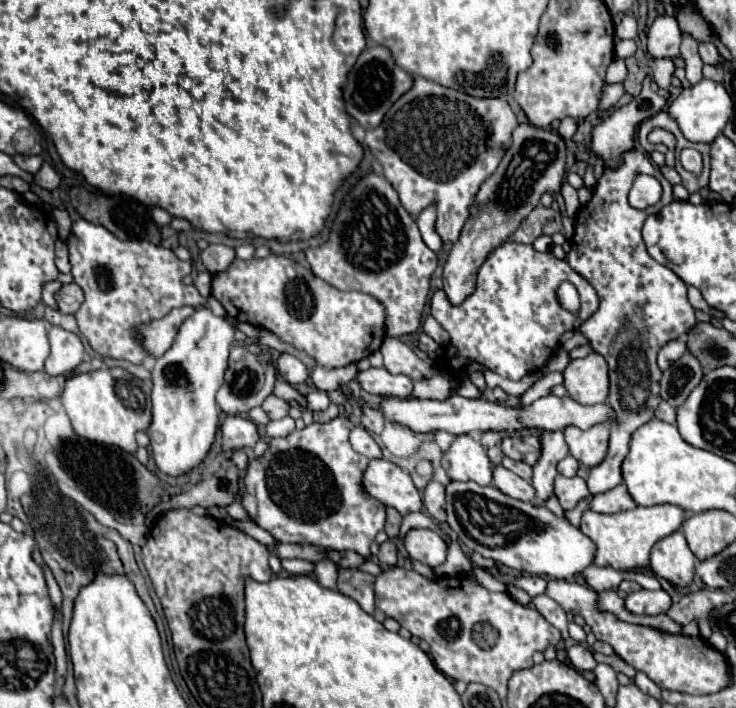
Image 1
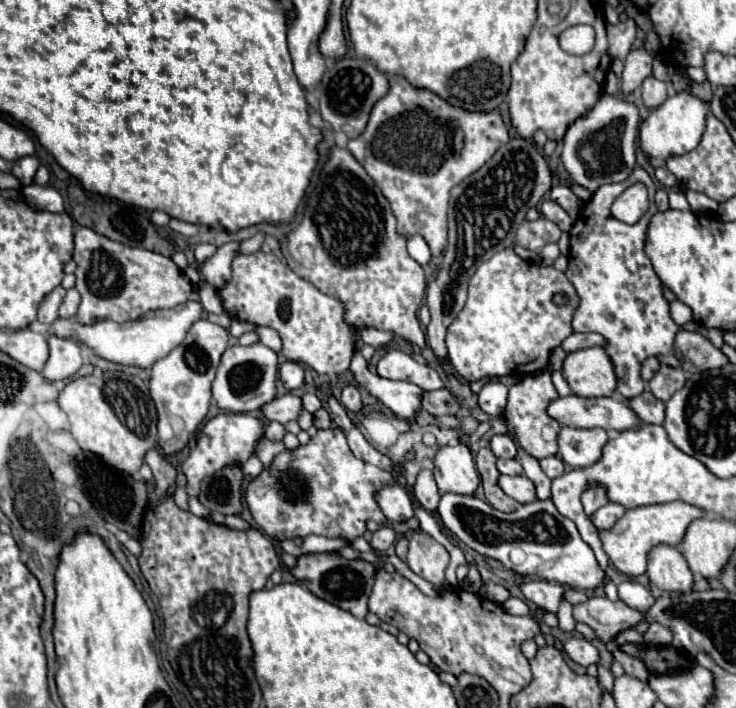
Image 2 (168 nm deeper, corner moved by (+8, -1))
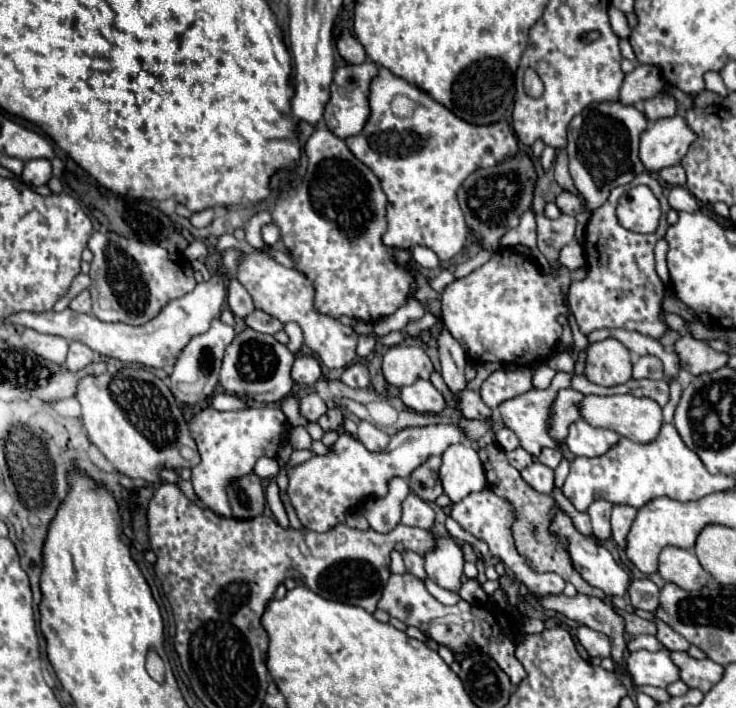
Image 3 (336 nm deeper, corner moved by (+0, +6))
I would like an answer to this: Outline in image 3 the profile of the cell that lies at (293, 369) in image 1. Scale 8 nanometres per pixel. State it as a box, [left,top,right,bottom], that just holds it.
[292,355,320,387]

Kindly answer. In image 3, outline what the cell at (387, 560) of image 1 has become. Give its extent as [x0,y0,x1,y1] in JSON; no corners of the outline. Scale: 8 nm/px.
[362,477,410,533]

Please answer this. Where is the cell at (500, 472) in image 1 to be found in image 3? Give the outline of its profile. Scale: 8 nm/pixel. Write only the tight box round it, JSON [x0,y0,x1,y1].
[522,461,554,493]

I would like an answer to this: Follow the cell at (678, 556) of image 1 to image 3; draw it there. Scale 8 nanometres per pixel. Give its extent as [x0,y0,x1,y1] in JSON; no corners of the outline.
[658,547,710,591]

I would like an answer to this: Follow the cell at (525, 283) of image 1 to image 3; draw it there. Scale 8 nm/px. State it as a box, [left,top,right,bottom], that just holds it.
[440,251,570,363]

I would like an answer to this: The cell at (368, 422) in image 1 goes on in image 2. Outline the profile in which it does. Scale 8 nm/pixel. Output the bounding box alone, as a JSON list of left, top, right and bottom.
[340,386,362,412]

